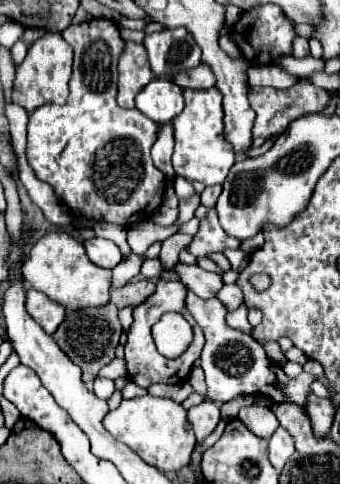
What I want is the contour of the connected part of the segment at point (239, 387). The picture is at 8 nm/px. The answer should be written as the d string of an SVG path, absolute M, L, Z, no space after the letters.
M187 289L187 309L193 315L193 319L201 325L205 333L205 347L201 351L201 367L205 371L207 379L207 399L221 405L237 395L267 395L277 403L291 401L305 407L305 397L309 393L311 381L315 381L309 373L301 373L297 379L289 379L283 369L267 357L265 349L247 333L241 329L233 329L227 325L227 307L219 299L199 299L191 289Z

